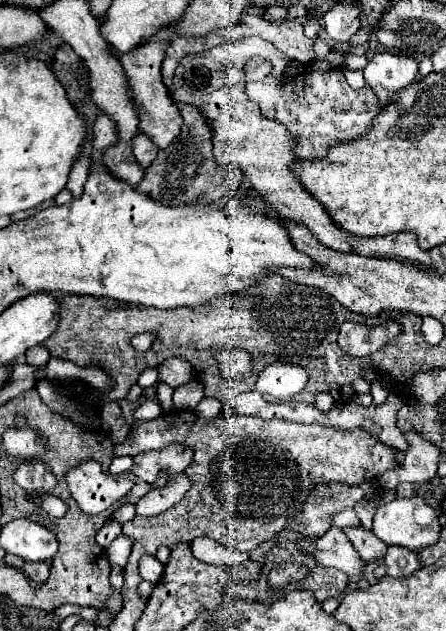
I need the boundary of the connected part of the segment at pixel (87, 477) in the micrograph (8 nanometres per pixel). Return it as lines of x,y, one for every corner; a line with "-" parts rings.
81,460
65,472
71,496
87,514
99,514
120,500
134,486
127,478
114,477
101,470
97,460

